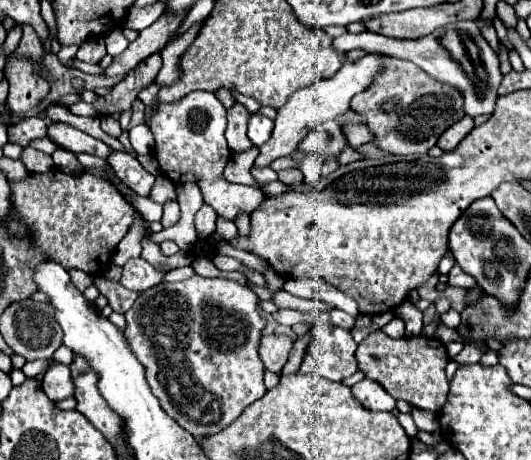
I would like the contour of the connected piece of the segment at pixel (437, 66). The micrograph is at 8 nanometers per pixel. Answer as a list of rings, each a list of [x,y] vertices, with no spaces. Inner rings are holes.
[[[462,21],[458,25],[446,25],[442,29],[436,29],[430,35],[426,35],[422,39],[414,39],[414,41],[394,41],[390,37],[382,37],[382,35],[376,35],[376,33],[360,33],[360,35],[344,33],[344,35],[340,35],[340,37],[334,39],[334,49],[338,53],[348,53],[348,51],[352,51],[356,47],[360,47],[360,49],[364,49],[368,53],[370,51],[380,51],[384,55],[392,55],[392,57],[398,57],[398,59],[412,61],[418,67],[422,67],[428,75],[432,75],[434,79],[446,81],[446,83],[454,85],[456,89],[462,89],[464,109],[466,109],[466,115],[470,115],[470,117],[494,111],[496,91],[498,91],[498,85],[502,81],[500,59],[492,51],[492,47],[486,43],[486,39],[482,37],[482,33],[480,33],[480,29],[476,27],[474,21]],[[450,31],[458,33],[458,37],[462,41],[464,53],[460,57],[454,57],[450,53],[450,49],[444,47],[444,37]]]

